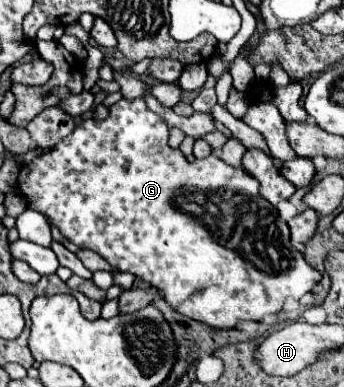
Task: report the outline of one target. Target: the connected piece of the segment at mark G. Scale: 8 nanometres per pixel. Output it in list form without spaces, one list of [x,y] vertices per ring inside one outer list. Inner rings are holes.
[[[121,98],[119,102],[115,102],[109,108],[109,116],[105,120],[101,120],[101,122],[85,120],[65,140],[61,140],[61,144],[57,144],[55,148],[51,148],[45,154],[33,158],[29,164],[21,166],[17,188],[19,188],[21,196],[27,200],[27,206],[41,214],[47,214],[67,240],[71,240],[73,244],[77,244],[81,248],[89,248],[89,250],[101,254],[119,272],[131,272],[133,276],[141,278],[143,282],[151,284],[153,288],[157,288],[163,294],[163,298],[167,300],[167,304],[173,310],[177,310],[179,314],[189,316],[197,322],[203,322],[211,328],[235,328],[237,320],[263,320],[265,316],[281,312],[287,296],[295,296],[299,300],[303,294],[311,292],[311,288],[321,280],[321,274],[317,270],[313,270],[303,260],[303,256],[297,248],[291,246],[287,224],[279,218],[277,208],[269,206],[267,200],[263,196],[259,196],[257,180],[253,180],[253,176],[249,176],[249,172],[245,172],[243,168],[233,168],[233,166],[225,164],[215,154],[209,154],[207,158],[201,158],[195,162],[187,162],[187,158],[183,156],[183,152],[179,148],[171,148],[167,144],[167,136],[169,136],[167,124],[155,112],[151,112],[147,108],[143,98],[135,98],[135,100]]]

